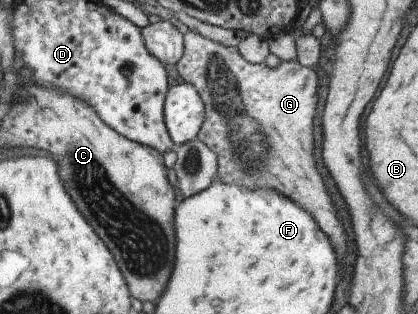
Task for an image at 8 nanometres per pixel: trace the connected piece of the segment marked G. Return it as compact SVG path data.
M188 30L183 35L183 53L175 64L178 76L186 84L191 84L204 105L204 120L199 133L195 136L203 142L217 158L215 177L227 185L248 188L264 186L276 190L296 202L300 208L308 210L312 216L316 212L316 226L328 236L332 250L336 252L338 266L346 256L346 234L338 220L336 208L328 196L322 176L316 171L312 157L314 136L312 136L312 116L316 108L316 73L298 64L298 62L280 61L275 69L264 64L252 65L242 58L236 47L226 47L210 39L203 38L194 31Z

